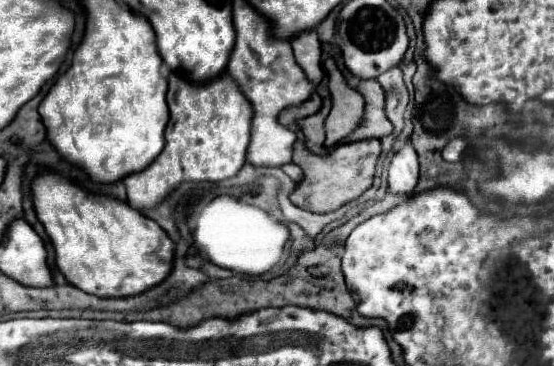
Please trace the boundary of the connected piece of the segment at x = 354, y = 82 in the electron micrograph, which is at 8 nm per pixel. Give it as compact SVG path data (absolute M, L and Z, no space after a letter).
M339 59L339 67L341 67L347 83L353 89L357 89L365 99L365 117L363 117L361 125L342 142L361 141L361 139L369 139L369 137L381 139L385 135L391 135L393 123L385 115L385 89L377 81L361 81L359 77L353 77L345 69L341 59Z

